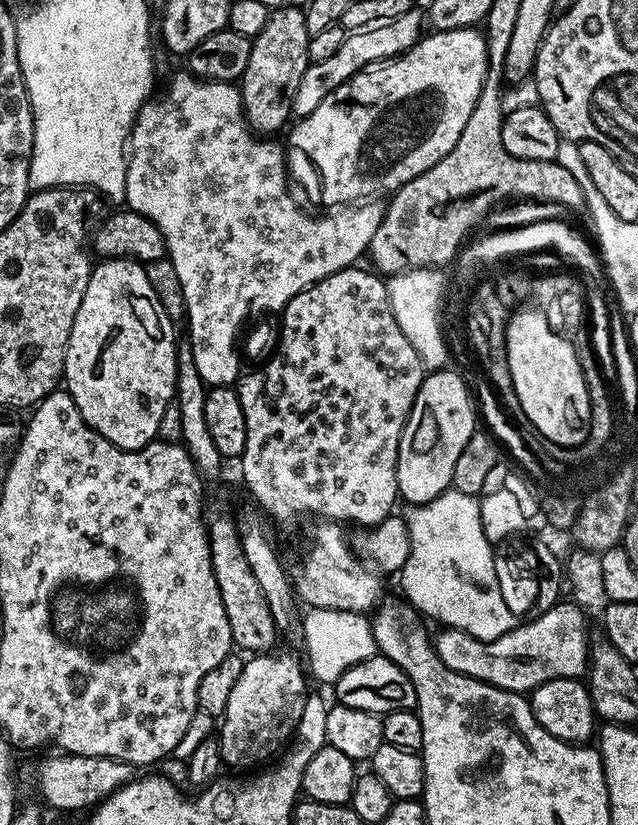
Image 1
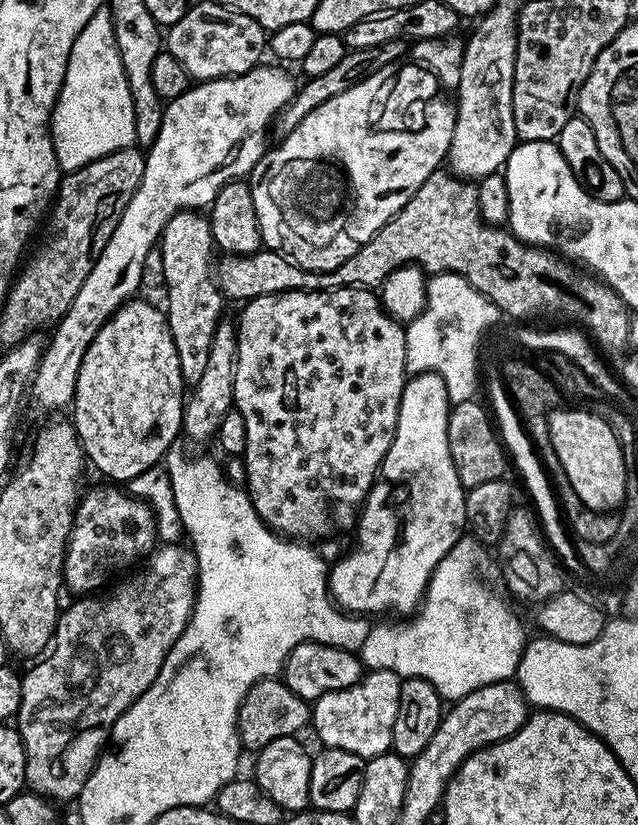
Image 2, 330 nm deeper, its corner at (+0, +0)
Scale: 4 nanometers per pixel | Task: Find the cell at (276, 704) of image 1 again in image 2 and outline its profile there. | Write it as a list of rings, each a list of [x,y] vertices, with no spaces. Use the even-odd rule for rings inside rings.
[[[359,286],[354,288],[331,288],[329,292],[282,292],[277,297],[259,296],[258,298],[247,301],[241,308],[244,309],[240,312],[240,324],[238,323],[238,327],[236,328],[236,373],[234,374],[234,394],[232,395],[232,402],[235,411],[240,412],[242,418],[246,418],[246,450],[244,451],[242,459],[244,461],[246,491],[248,497],[252,500],[254,510],[260,515],[266,527],[285,538],[291,538],[297,542],[316,542],[312,540],[320,540],[323,536],[328,536],[331,532],[338,531],[339,528],[348,528],[348,530],[355,529],[360,509],[364,500],[368,497],[368,491],[371,490],[373,482],[376,481],[380,471],[380,463],[386,458],[386,450],[390,450],[390,442],[396,433],[400,399],[404,393],[404,386],[406,383],[405,329],[384,311],[375,291]]]

